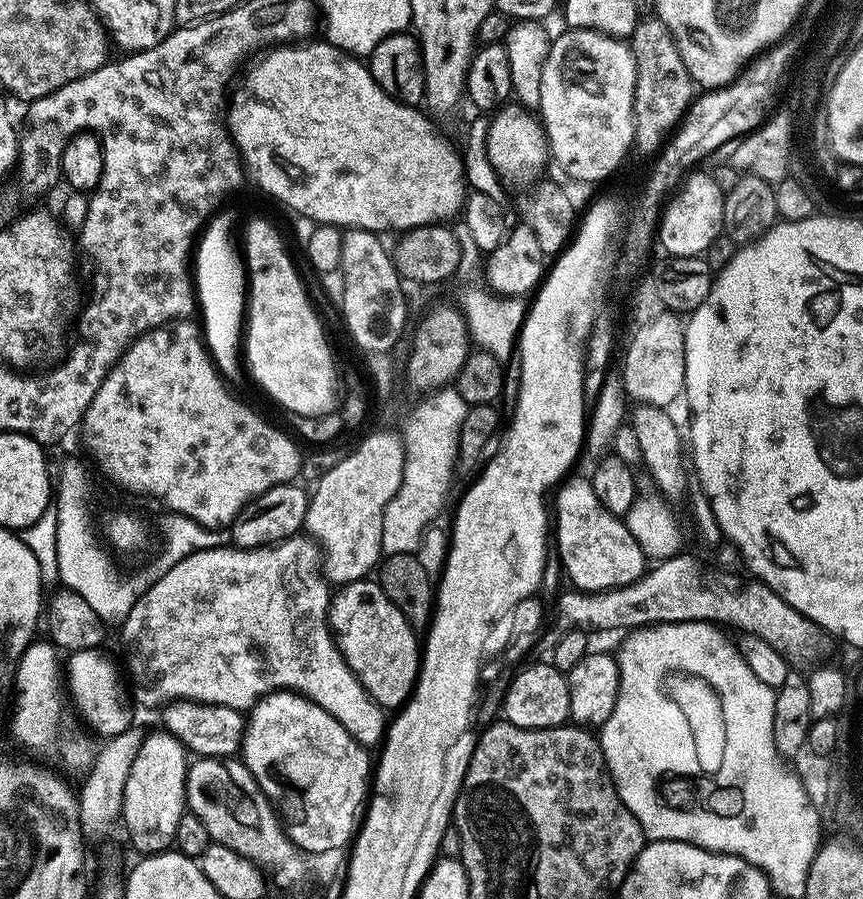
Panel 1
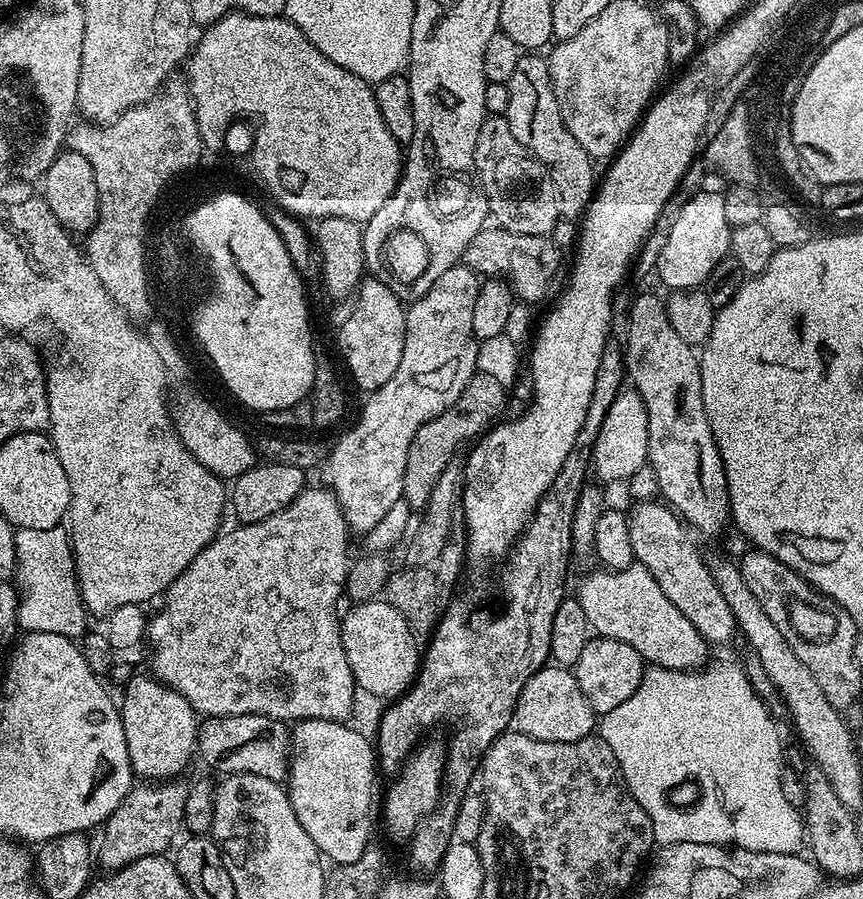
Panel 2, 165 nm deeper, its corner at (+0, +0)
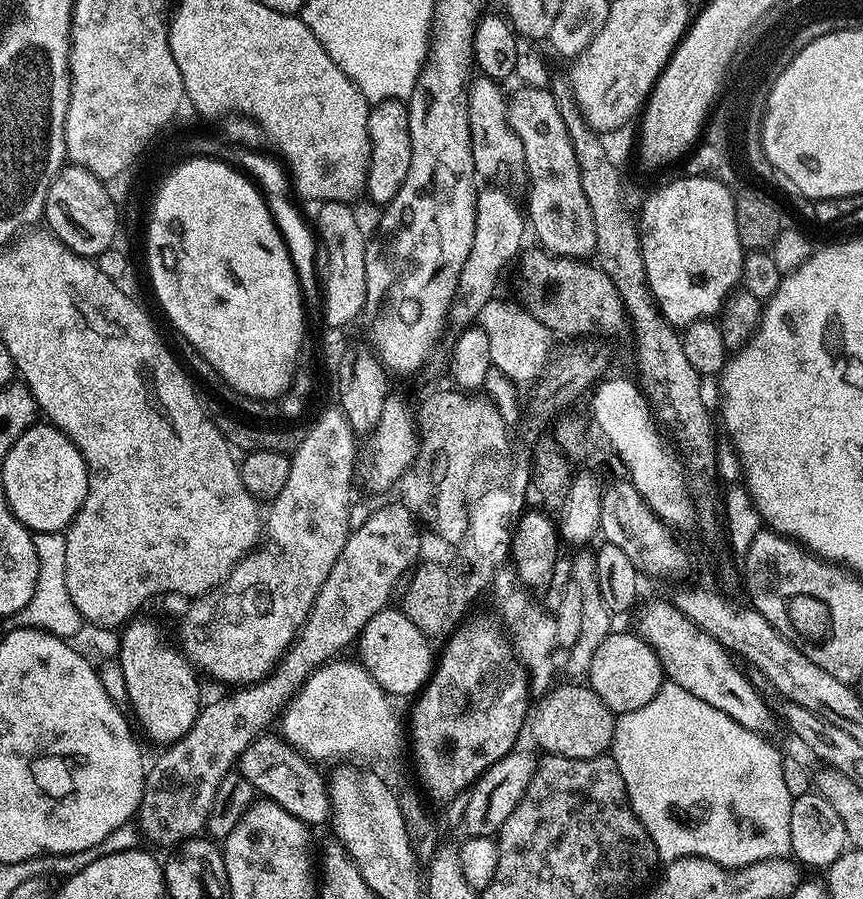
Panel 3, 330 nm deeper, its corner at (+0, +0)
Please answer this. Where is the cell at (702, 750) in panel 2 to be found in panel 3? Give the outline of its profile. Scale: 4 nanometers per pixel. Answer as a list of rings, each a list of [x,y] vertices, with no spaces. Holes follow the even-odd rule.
[[[671,682],[664,683],[646,706],[616,716],[610,755],[622,770],[628,800],[650,834],[661,861],[697,856],[727,870],[743,870],[791,853],[790,812],[794,797],[782,778],[782,752],[769,742]]]

